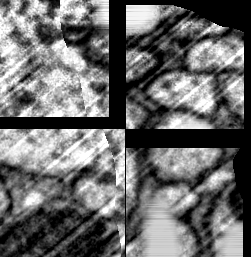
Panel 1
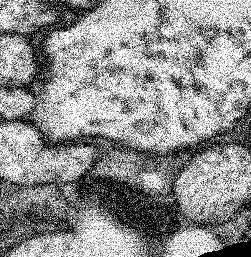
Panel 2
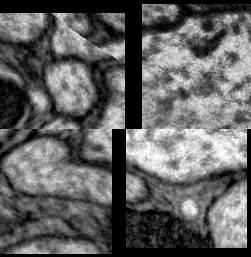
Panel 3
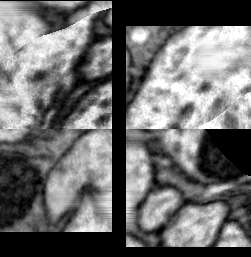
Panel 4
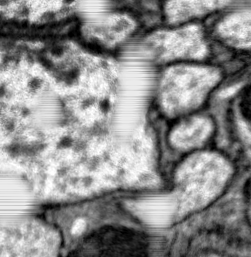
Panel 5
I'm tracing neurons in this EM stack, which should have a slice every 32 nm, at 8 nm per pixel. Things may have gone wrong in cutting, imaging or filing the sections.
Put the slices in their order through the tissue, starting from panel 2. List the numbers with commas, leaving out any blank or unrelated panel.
2, 4, 5, 3, 1

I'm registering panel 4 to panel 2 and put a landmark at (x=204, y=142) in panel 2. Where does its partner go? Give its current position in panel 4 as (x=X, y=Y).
(x=131, y=97)

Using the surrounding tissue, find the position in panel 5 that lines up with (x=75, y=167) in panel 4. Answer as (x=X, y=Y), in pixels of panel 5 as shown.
(x=181, y=203)

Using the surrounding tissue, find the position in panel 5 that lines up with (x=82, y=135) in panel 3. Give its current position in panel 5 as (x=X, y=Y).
(x=158, y=163)

